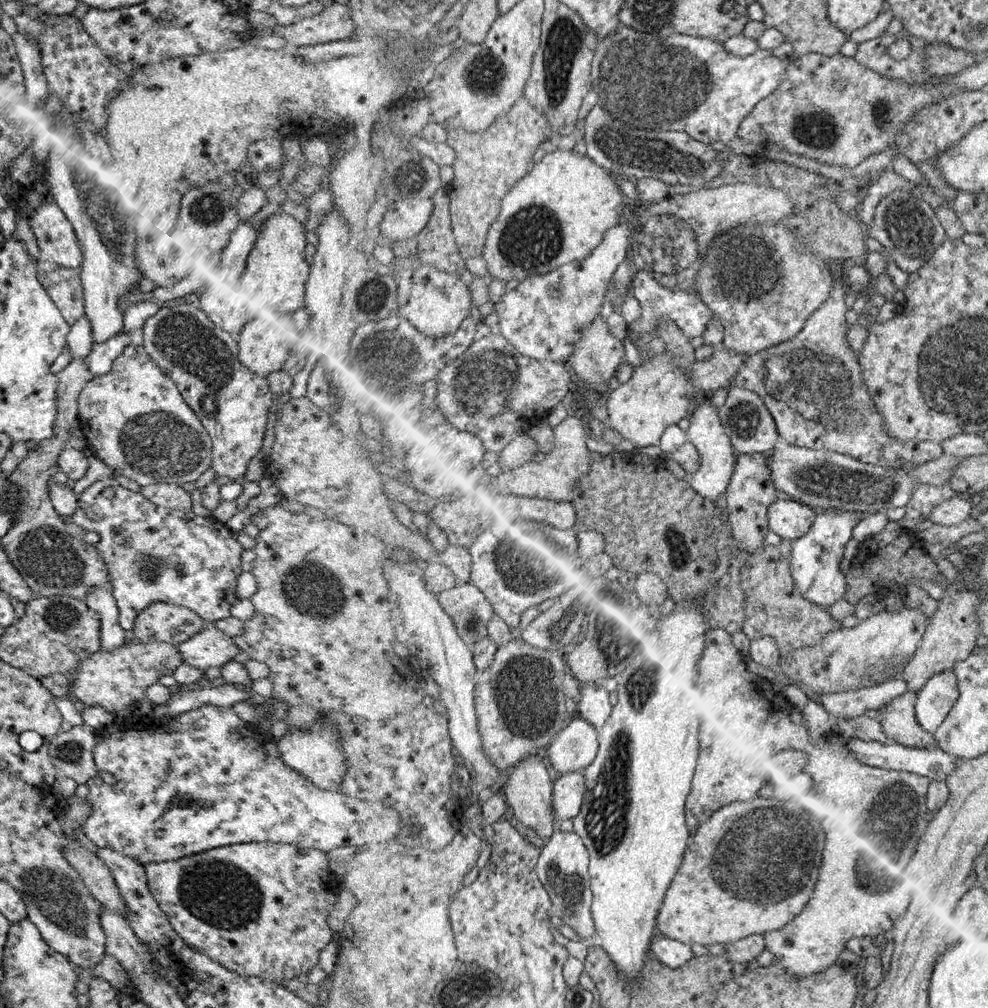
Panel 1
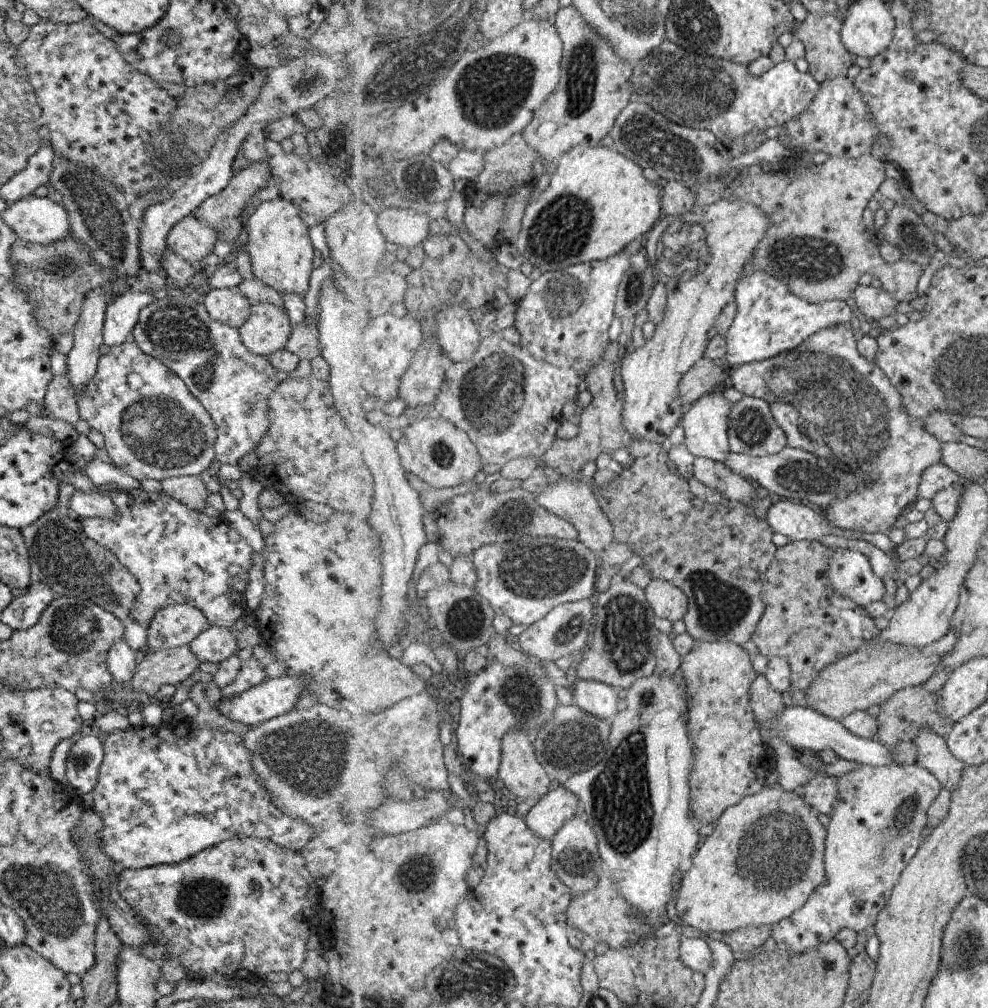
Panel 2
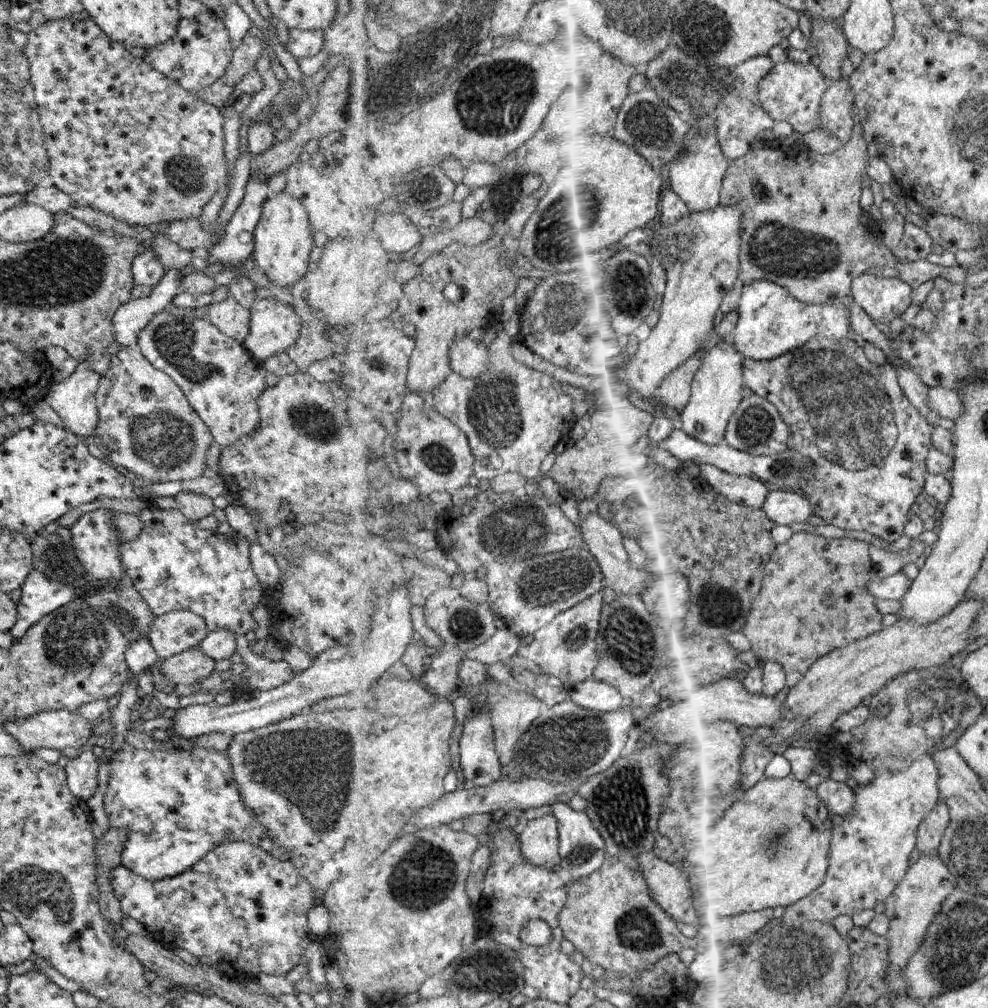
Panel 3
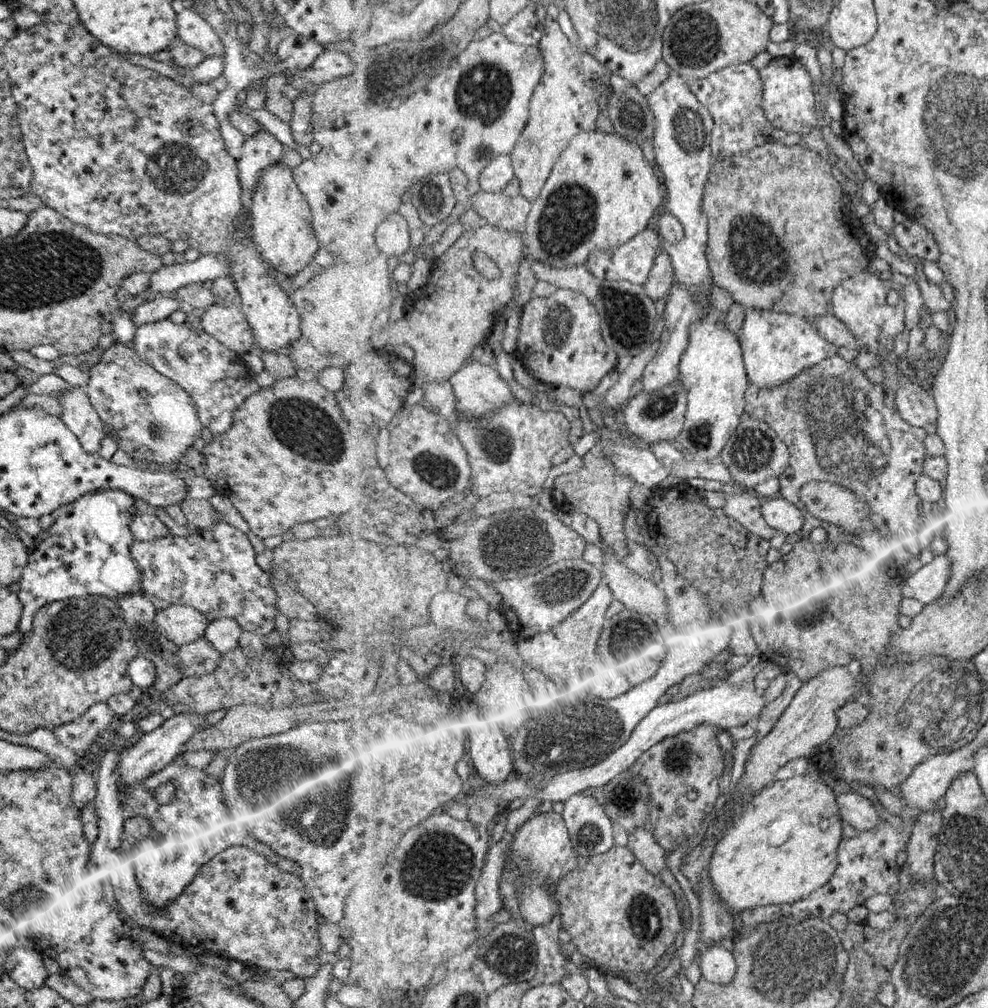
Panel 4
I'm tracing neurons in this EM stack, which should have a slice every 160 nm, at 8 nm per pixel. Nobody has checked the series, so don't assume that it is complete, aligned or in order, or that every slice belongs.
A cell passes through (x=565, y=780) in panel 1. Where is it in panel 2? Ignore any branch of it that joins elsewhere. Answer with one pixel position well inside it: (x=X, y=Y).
(x=545, y=818)

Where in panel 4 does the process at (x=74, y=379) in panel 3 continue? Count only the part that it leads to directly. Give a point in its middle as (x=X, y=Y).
(x=78, y=417)

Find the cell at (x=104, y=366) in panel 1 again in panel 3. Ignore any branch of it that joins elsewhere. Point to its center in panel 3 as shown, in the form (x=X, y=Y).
(x=127, y=320)

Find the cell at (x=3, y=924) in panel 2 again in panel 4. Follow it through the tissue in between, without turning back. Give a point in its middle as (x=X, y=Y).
(x=24, y=966)

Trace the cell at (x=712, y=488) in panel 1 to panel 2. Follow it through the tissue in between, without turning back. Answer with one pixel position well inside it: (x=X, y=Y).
(x=706, y=423)

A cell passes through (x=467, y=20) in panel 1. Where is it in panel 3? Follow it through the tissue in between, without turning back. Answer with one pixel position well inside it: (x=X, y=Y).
(x=511, y=16)

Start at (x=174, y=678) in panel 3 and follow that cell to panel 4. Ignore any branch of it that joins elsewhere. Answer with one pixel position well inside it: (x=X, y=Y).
(x=199, y=658)

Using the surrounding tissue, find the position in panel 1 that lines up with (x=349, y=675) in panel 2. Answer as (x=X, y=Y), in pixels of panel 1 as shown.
(x=363, y=680)

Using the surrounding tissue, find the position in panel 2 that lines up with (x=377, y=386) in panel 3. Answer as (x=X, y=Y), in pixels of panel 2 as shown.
(x=376, y=380)

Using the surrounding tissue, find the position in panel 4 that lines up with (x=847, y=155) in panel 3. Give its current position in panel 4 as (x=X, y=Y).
(x=833, y=157)

